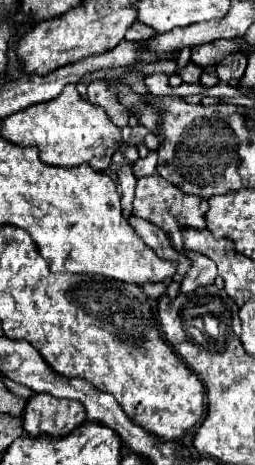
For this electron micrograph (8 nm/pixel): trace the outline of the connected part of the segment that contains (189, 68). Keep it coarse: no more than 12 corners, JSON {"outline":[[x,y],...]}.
{"outline":[[192,62],[179,72],[183,82],[198,83],[202,68]]}

